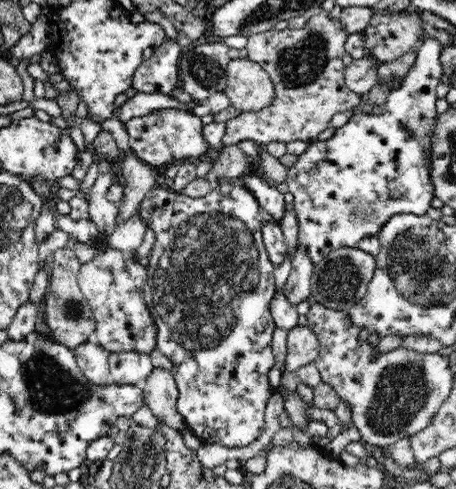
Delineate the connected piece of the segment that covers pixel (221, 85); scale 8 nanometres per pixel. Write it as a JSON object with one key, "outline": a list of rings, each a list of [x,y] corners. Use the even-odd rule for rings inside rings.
{"outline":[[[218,42],[182,49],[178,73],[184,92],[202,102],[216,92],[225,92],[229,50],[225,43]]]}

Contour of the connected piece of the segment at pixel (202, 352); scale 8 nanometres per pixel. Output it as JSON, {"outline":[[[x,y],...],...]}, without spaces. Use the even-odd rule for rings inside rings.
{"outline":[[[229,183],[218,184],[212,191],[198,198],[192,198],[183,192],[162,189],[157,187],[150,190],[141,200],[141,217],[147,228],[154,230],[156,241],[149,252],[149,264],[147,265],[147,283],[143,288],[143,297],[150,314],[153,316],[157,328],[156,347],[164,354],[163,362],[168,365],[173,373],[179,397],[177,398],[177,411],[183,416],[184,422],[194,436],[204,443],[221,444],[226,448],[245,447],[252,444],[264,430],[264,412],[266,402],[272,396],[274,390],[268,381],[268,372],[274,368],[274,358],[271,340],[276,328],[274,319],[271,317],[270,301],[275,294],[275,265],[268,256],[261,230],[265,222],[262,214],[264,209],[254,198],[252,192],[242,185],[231,185]]]}

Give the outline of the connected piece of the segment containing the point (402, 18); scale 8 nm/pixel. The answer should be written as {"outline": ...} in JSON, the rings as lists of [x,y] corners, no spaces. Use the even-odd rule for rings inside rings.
{"outline":[[[410,4],[408,10],[394,14],[374,11],[368,27],[362,30],[368,55],[380,64],[386,64],[421,46],[426,40],[426,27],[421,16],[413,14],[418,10]]]}

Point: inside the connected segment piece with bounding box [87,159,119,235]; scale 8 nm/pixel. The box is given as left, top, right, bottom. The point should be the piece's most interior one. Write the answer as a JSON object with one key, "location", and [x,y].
{"location":[104,213]}

